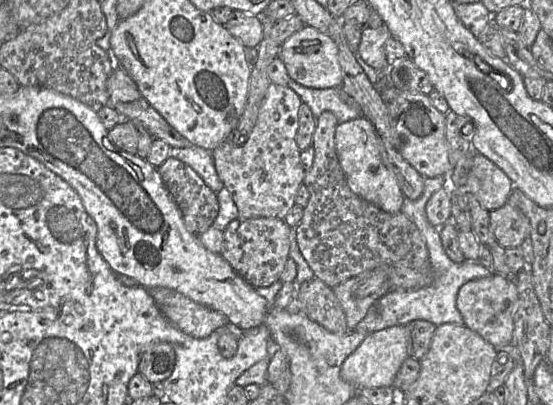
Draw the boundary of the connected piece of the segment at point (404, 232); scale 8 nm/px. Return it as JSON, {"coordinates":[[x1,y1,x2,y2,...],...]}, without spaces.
{"coordinates":[[324,111,316,120,312,147,314,161,311,168,305,171,303,184,309,191,309,200,303,208,303,217,294,228,302,256,312,269,316,278,331,288,353,276,380,266,390,268,390,278,394,289,417,290,426,287,433,281,426,242,419,229,402,212,390,214,357,196,348,186,341,168,335,143,335,131,338,121,330,111]]}

